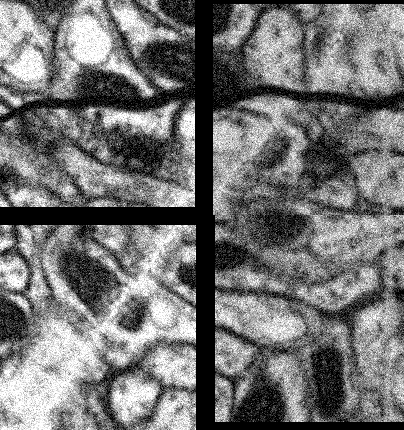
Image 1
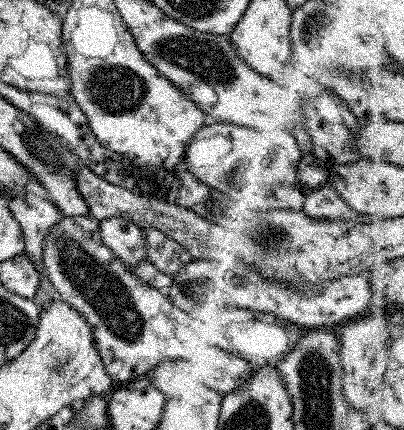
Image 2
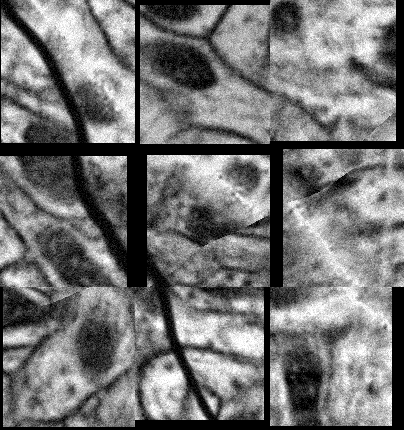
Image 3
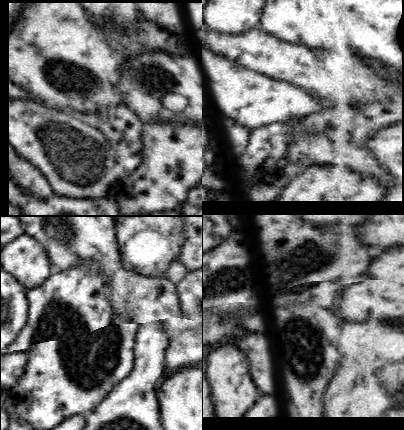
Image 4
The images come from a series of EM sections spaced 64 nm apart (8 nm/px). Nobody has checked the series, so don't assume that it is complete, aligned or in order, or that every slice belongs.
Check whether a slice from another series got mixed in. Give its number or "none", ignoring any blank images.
none

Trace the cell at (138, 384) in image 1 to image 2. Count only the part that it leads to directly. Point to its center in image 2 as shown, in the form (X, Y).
(133, 411)

